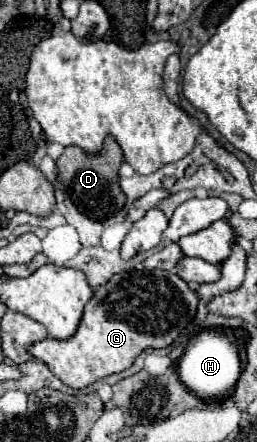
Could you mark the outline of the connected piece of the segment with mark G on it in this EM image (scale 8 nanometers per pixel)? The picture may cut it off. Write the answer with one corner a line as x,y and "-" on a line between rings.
139,270
135,272
135,280
133,274
117,274
93,292
85,304
79,328
71,338
45,338
31,344
29,354
43,360
69,388
85,388
109,374
131,368
145,348
167,348
191,322
195,310
197,294
175,270

